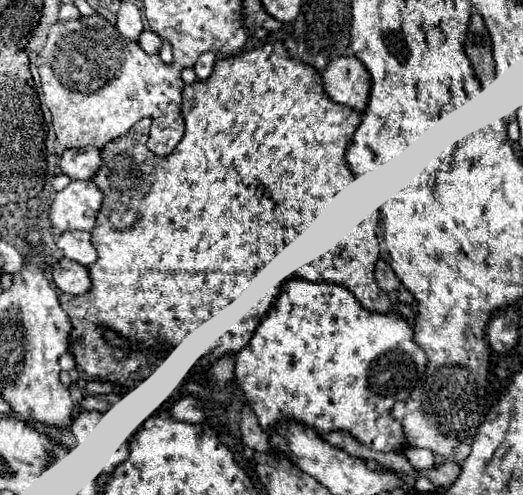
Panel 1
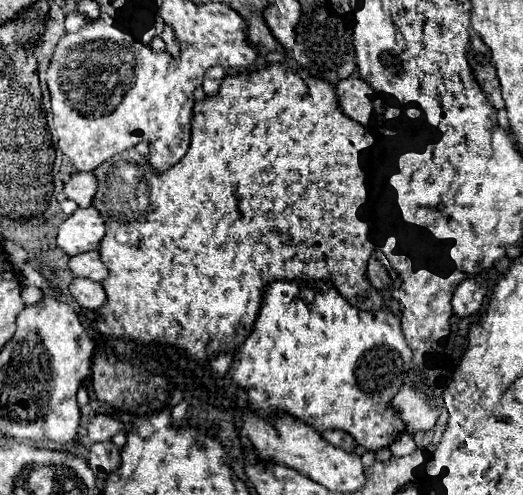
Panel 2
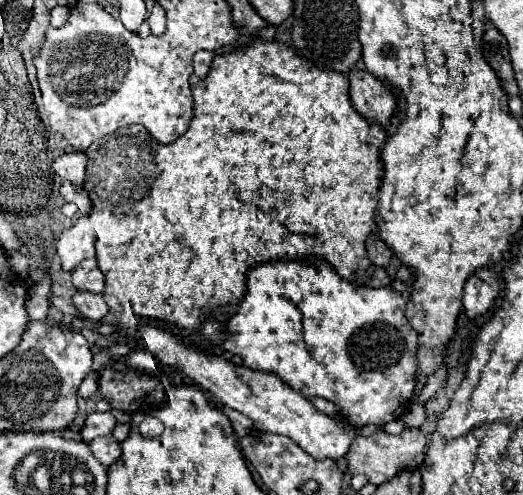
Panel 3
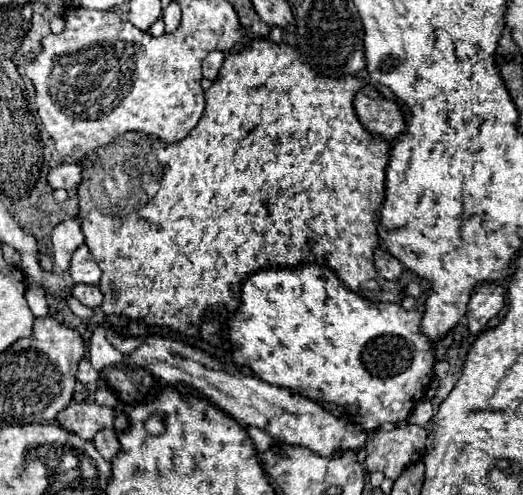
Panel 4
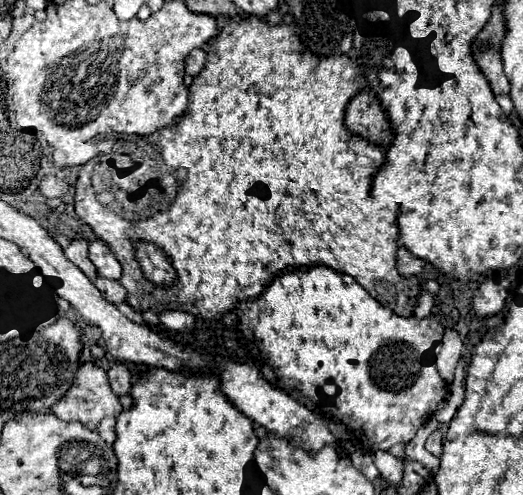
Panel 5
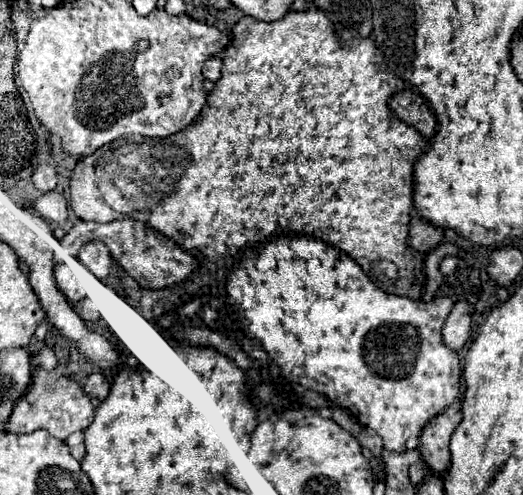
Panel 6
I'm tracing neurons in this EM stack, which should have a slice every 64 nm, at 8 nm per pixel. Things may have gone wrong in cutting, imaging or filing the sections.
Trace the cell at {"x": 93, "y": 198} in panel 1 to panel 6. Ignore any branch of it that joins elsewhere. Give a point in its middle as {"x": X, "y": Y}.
{"x": 67, "y": 276}

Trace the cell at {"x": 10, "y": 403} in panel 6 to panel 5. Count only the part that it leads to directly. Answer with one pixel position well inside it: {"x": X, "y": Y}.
{"x": 37, "y": 370}

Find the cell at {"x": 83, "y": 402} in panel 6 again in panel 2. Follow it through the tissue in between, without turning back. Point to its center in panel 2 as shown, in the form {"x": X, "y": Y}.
{"x": 102, "y": 428}

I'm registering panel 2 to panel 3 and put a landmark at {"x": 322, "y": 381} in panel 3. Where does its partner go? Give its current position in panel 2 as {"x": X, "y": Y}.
{"x": 333, "y": 410}

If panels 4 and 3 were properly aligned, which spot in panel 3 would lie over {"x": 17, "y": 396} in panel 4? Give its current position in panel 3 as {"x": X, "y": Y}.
{"x": 18, "y": 404}

